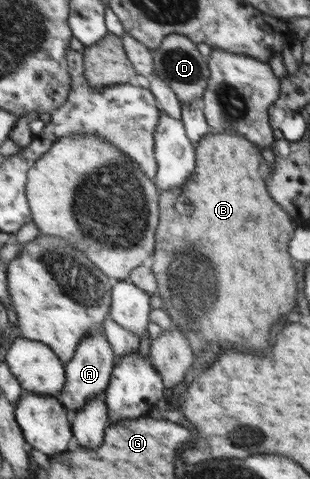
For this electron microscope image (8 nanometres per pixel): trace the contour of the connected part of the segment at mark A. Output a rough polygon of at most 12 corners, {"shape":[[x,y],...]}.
{"shape":[[105,327],[78,345],[59,395],[76,415],[105,395],[117,355]]}

